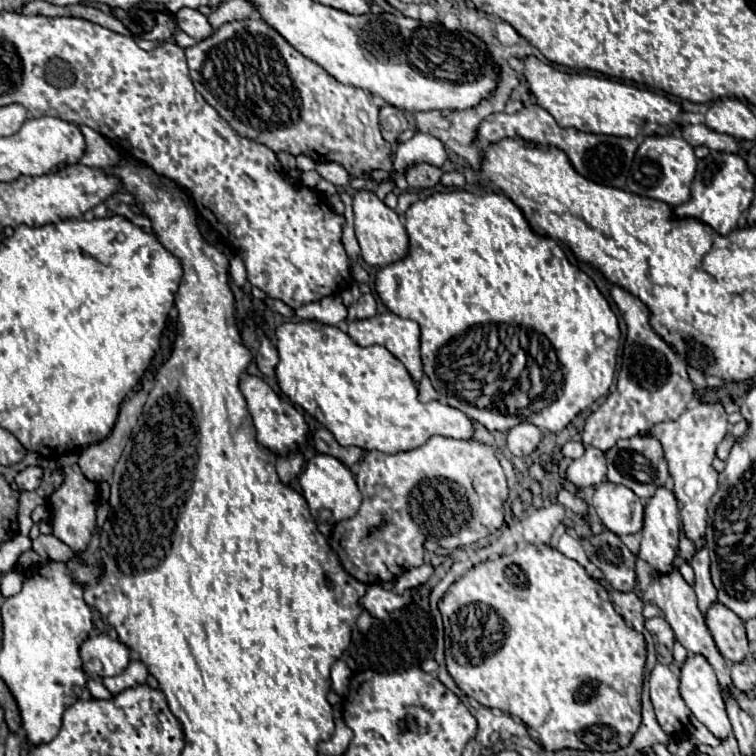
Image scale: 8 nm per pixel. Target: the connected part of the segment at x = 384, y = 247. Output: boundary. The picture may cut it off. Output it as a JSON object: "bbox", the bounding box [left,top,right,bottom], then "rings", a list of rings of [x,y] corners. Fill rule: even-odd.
{"bbox":[353,191,409,267],"rings":[[[357,191],[353,197],[355,211],[355,235],[361,247],[361,257],[371,267],[385,267],[385,263],[397,263],[401,255],[405,255],[405,247],[409,247],[409,239],[405,239],[405,227],[399,215],[389,209],[383,201],[377,199],[371,191]]]}

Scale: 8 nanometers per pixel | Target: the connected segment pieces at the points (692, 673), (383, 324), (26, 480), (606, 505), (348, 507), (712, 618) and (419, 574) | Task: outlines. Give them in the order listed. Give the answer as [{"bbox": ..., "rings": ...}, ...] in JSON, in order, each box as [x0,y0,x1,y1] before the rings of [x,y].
[{"bbox":[681,657,733,741],"rings":[[[687,657],[685,665],[681,667],[681,697],[685,705],[691,709],[691,713],[717,739],[723,741],[733,733],[733,727],[725,711],[721,687],[705,657]]]},{"bbox":[347,313,423,381],"rings":[[[381,313],[369,319],[357,319],[357,321],[347,321],[347,335],[357,343],[357,345],[383,345],[387,347],[411,373],[413,381],[421,381],[423,373],[423,363],[419,355],[419,325],[411,319],[401,319],[399,315],[393,313]]]},{"bbox":[15,465,43,491],"rings":[[[35,465],[35,467],[27,467],[27,469],[19,471],[15,477],[15,483],[19,485],[21,491],[33,491],[41,485],[41,477],[43,477],[43,469],[39,465]]]},{"bbox":[591,483,643,535],"rings":[[[601,483],[591,499],[601,523],[615,535],[635,535],[643,527],[643,501],[627,487],[615,483]]]},{"bbox":[299,453,361,521],"rings":[[[323,453],[313,455],[307,461],[305,471],[299,477],[299,483],[303,489],[303,497],[307,499],[309,509],[315,517],[319,515],[321,509],[329,509],[331,521],[343,521],[343,519],[353,517],[361,505],[361,493],[357,489],[353,473],[349,471],[349,467],[345,467],[345,463],[341,463],[339,459],[335,459],[331,455],[323,455]]]},{"bbox":[707,603,749,663],"rings":[[[715,603],[707,611],[707,627],[717,643],[719,653],[733,663],[743,663],[749,655],[749,643],[743,621],[725,605]]]},{"bbox":[393,564,434,595],"rings":[[[423,564],[419,567],[405,571],[401,577],[396,579],[393,592],[401,595],[405,590],[418,587],[424,584],[433,574],[434,568],[429,564]]]}]

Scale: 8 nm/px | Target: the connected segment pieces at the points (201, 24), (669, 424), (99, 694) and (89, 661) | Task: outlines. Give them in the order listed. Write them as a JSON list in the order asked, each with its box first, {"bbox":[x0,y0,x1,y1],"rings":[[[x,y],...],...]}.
[{"bbox":[175,7,213,41],"rings":[[[183,7],[181,11],[175,13],[175,21],[177,21],[177,27],[181,31],[185,31],[187,35],[195,37],[197,41],[211,35],[213,29],[207,21],[207,17],[203,13],[199,13],[197,9],[189,9],[189,7]]]},{"bbox":[653,403,729,549],"rings":[[[697,403],[695,407],[687,409],[679,419],[675,421],[663,421],[653,427],[655,437],[663,445],[665,461],[669,465],[669,475],[675,483],[675,497],[681,503],[681,523],[683,533],[695,549],[701,549],[705,545],[705,525],[707,525],[707,505],[717,491],[717,471],[711,467],[715,459],[715,449],[721,443],[729,429],[727,413],[721,403],[709,405],[709,403]]]},{"bbox":[87,679,111,699],"rings":[[[89,679],[87,681],[87,687],[89,687],[89,691],[91,691],[91,695],[95,699],[111,699],[111,693],[103,687],[101,679]]]},{"bbox":[81,633,131,677],"rings":[[[105,633],[89,637],[81,645],[83,669],[89,677],[115,677],[129,667],[131,649]]]}]

